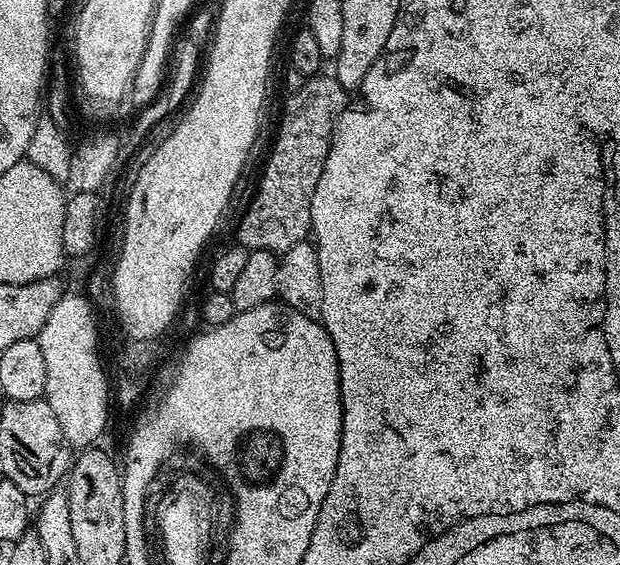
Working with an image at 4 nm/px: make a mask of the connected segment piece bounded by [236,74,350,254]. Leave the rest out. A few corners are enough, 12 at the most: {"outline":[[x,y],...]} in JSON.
{"outline":[[335,75],[287,97],[236,224],[239,247],[309,239],[314,190],[350,104]]}

